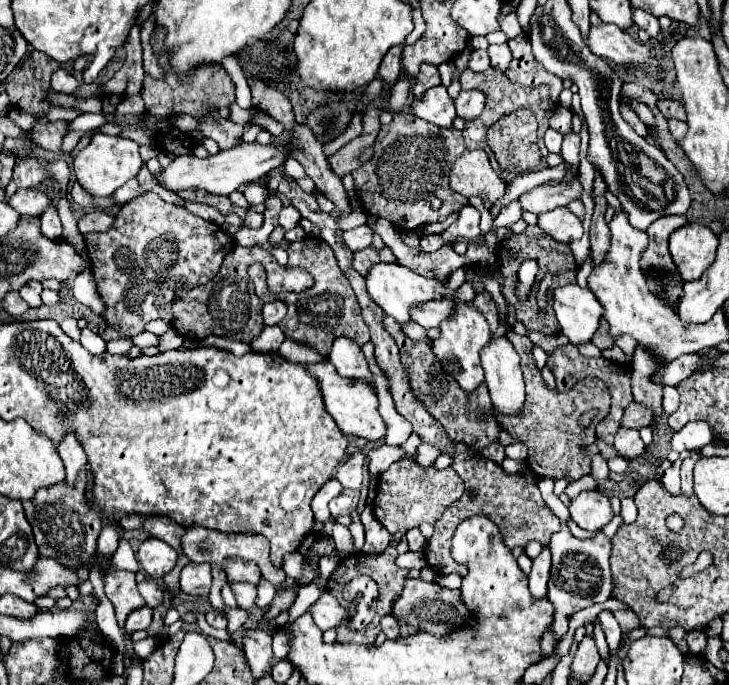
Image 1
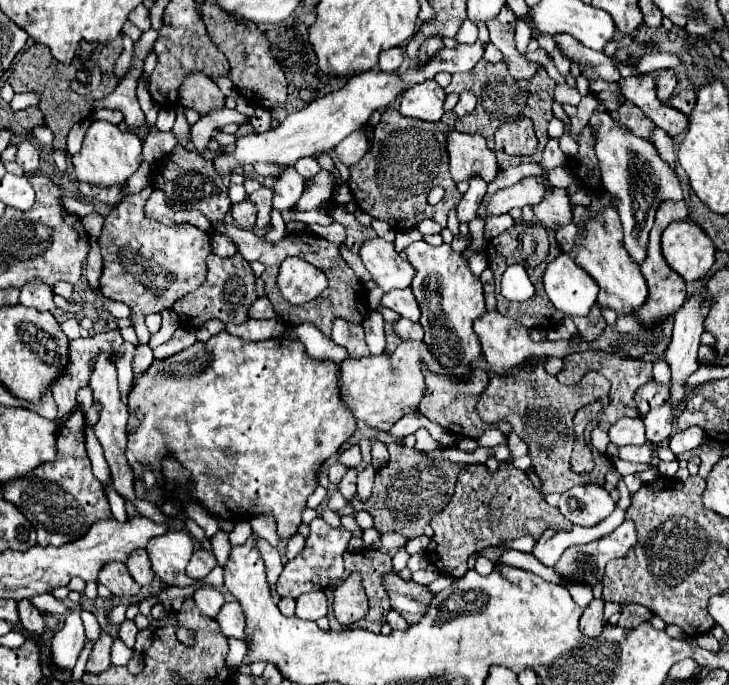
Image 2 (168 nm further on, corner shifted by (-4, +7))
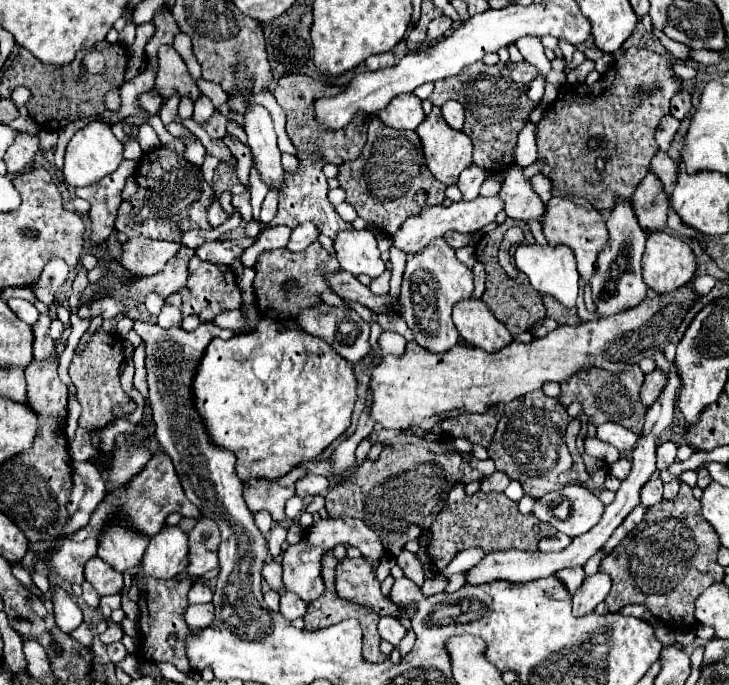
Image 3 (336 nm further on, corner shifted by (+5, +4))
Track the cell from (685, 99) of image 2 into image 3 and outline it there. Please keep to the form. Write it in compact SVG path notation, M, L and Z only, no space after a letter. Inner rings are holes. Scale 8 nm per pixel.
M680 91L678 95L674 95L674 99L670 101L670 115L674 115L676 119L684 119L690 111L692 103L690 103L690 93L688 91Z

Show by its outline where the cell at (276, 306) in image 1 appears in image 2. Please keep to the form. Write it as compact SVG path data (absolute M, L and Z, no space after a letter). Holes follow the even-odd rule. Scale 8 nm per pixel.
M257 298L251 306L249 306L249 318L253 320L265 320L265 318L271 318L275 316L273 308L271 308L271 302L267 298Z

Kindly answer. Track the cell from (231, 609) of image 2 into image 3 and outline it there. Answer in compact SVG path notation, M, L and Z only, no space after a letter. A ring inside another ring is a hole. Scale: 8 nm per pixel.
M204 603L204 605L190 605L186 609L186 623L194 627L196 631L202 631L202 627L210 627L214 621L214 605Z

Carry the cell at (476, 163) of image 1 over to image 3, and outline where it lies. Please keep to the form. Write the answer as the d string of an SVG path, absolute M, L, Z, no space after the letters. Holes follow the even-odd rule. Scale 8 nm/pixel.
M434 107L426 121L416 129L422 139L426 163L434 177L444 185L456 185L458 175L464 167L474 165L472 161L472 139L462 131L454 131L440 117L440 107Z

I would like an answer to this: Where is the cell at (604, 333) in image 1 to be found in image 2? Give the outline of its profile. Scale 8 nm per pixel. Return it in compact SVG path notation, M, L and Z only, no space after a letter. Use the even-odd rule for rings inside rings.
M595 304L589 312L587 318L571 318L579 330L579 334L585 338L585 340L591 340L593 336L599 336L599 332L603 332L605 328L605 320L599 312L599 306Z

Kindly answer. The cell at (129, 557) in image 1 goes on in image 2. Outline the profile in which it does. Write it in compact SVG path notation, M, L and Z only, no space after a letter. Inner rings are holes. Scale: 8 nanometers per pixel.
M109 486L105 490L107 498L109 498L109 506L111 506L111 514L115 516L115 520L125 520L127 512L125 512L125 500L117 494L117 490L113 486Z

